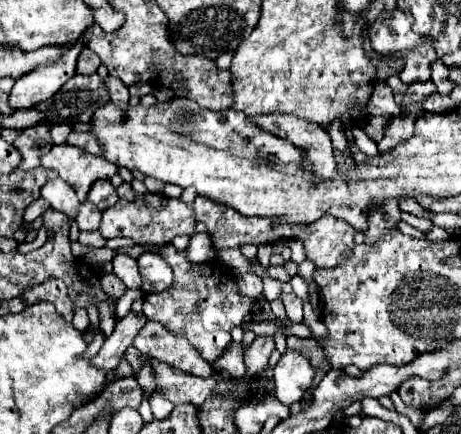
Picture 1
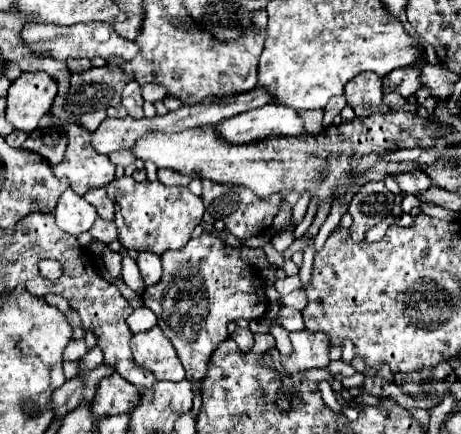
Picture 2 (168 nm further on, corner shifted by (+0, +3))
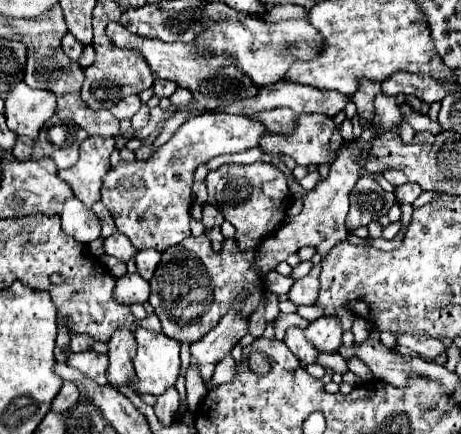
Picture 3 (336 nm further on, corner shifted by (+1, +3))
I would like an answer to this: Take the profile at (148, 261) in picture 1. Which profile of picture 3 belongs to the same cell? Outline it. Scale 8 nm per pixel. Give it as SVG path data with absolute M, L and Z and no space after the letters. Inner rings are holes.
M146 249L146 251L138 251L138 253L136 253L136 267L138 267L138 273L140 273L146 281L152 279L158 261L160 261L160 253L154 251L154 249Z

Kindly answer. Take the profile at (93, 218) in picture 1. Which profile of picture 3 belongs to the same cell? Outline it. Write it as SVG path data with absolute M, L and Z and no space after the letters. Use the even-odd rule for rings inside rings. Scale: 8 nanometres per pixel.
M112 233L110 237L104 237L104 251L106 255L114 255L120 261L128 263L132 259L132 255L136 253L136 249L132 247L130 239L126 239L122 233Z

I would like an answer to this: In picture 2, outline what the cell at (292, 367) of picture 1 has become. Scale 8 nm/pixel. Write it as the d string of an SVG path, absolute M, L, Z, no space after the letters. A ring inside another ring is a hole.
M303 329L289 333L289 337L293 343L293 355L281 357L287 375L297 375L315 367L327 367L331 363L331 339L325 333L311 333Z

